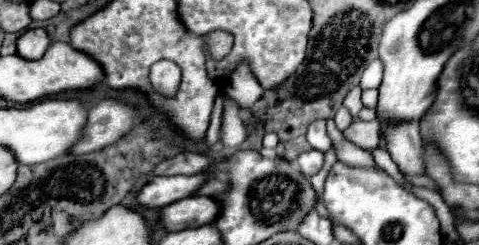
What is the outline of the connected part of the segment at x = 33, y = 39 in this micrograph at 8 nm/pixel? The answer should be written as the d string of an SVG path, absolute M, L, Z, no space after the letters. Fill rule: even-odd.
M44 28L26 30L18 38L18 54L26 60L38 60L44 56L46 48L50 46L50 34Z

